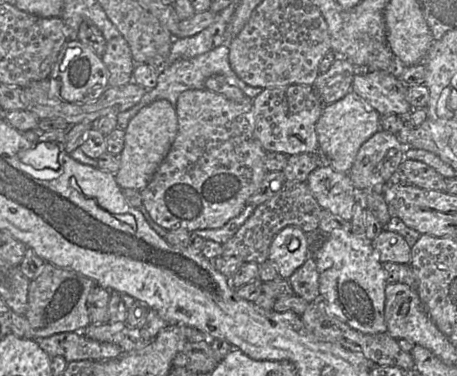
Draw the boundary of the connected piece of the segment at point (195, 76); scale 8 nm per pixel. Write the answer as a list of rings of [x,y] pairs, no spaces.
[[[223,44],[217,48],[196,56],[191,59],[179,59],[171,64],[168,64],[166,69],[159,73],[157,84],[154,88],[148,90],[142,97],[139,103],[129,108],[126,111],[117,114],[117,128],[125,130],[128,126],[130,120],[145,106],[150,103],[165,99],[171,103],[174,107],[177,103],[179,95],[186,90],[203,90],[205,89],[205,81],[208,77],[212,75],[223,75],[225,79],[233,86],[240,88],[243,93],[253,100],[256,98],[264,89],[260,87],[252,87],[243,82],[238,75],[233,71],[229,62],[229,46],[228,44]]]

